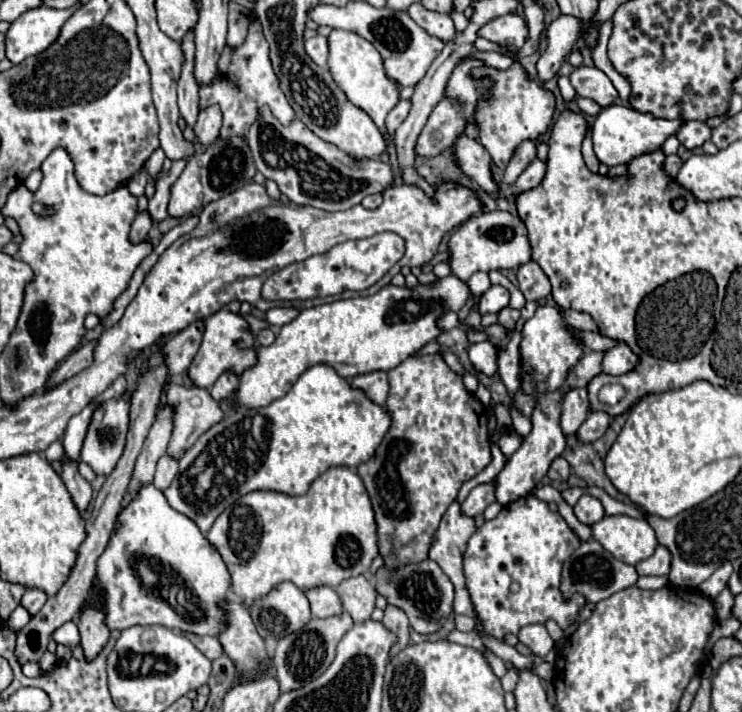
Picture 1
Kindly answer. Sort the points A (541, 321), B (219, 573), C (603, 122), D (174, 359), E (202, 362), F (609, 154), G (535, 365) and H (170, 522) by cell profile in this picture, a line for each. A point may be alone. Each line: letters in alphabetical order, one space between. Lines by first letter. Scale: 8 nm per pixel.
A G
B H
C F
D
E

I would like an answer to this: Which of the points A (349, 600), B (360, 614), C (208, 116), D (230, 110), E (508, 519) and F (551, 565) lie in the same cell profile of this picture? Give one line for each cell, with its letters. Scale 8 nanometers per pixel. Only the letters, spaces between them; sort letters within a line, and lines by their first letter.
A B
C
D
E F

